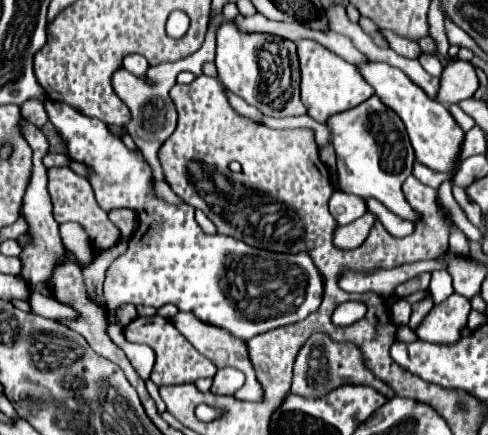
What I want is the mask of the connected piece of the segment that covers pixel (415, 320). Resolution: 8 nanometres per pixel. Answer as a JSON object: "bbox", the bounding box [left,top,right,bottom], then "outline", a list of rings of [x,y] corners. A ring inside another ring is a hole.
{"bbox":[410,293,434,329],"outline":[[[430,293],[424,297],[424,299],[420,299],[418,303],[414,303],[412,305],[412,317],[410,317],[410,327],[412,329],[416,329],[418,327],[418,323],[422,321],[422,317],[428,313],[428,309],[432,309],[432,305],[434,305],[434,301],[432,301],[432,297],[430,297]]]}

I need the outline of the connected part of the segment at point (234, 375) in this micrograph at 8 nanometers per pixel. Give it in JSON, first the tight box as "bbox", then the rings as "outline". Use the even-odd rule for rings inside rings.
{"bbox":[212,367,244,395],"outline":[[[226,367],[226,369],[218,369],[218,373],[214,375],[212,391],[220,393],[220,395],[224,395],[224,393],[230,395],[230,393],[236,393],[242,385],[244,385],[244,373],[238,369]]]}

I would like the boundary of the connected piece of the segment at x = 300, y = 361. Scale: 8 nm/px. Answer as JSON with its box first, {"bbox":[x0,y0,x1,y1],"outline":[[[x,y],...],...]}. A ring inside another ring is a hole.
{"bbox":[294,333,394,399],"outline":[[[314,333],[306,345],[300,349],[298,357],[296,357],[296,377],[294,377],[294,395],[302,395],[302,397],[324,397],[330,389],[338,389],[344,383],[352,383],[352,385],[368,385],[372,389],[376,389],[378,393],[382,393],[386,399],[394,397],[394,391],[382,383],[380,379],[376,379],[362,363],[362,357],[358,353],[358,347],[352,343],[334,343],[330,339],[322,339],[318,333]]]}

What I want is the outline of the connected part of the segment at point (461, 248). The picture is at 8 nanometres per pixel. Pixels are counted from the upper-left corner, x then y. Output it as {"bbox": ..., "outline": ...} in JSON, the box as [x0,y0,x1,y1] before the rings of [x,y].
{"bbox":[448,225,470,255],"outline":[[[452,225],[452,233],[450,233],[450,241],[448,243],[450,243],[450,249],[454,253],[458,253],[458,255],[468,255],[470,253],[468,251],[468,239],[456,225]]]}

